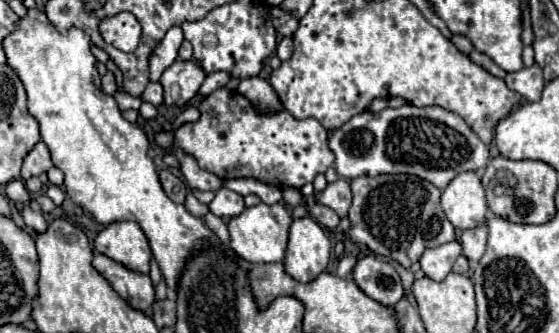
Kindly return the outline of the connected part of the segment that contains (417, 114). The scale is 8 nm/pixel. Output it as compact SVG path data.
M404 104L404 106L400 106L400 108L384 108L382 112L378 112L378 114L372 114L372 112L362 112L362 114L358 114L358 116L354 116L352 120L348 120L346 124L342 124L338 130L332 130L330 132L330 136L328 136L328 148L332 150L332 154L334 154L334 170L338 172L338 176L340 178L358 178L358 176L376 176L376 174L400 174L400 172L404 172L404 174L414 174L414 176L420 176L420 178L424 178L424 180L428 180L428 182L432 182L436 188L440 188L440 190L444 190L460 172L468 172L468 170L478 170L478 168L484 168L486 166L486 162L488 162L488 146L472 132L472 128L458 116L458 114L452 114L452 112L448 112L448 110L444 110L444 108L440 108L440 106L428 106L428 108L416 108L416 106L412 106L412 104Z

